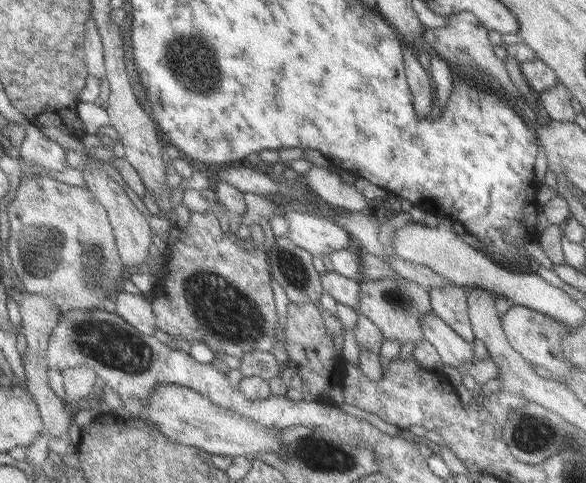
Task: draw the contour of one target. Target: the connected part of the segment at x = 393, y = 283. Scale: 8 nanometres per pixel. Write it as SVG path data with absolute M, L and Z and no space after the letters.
M377 278L375 280L362 280L358 282L359 292L357 292L357 313L366 317L377 329L379 333L383 335L383 339L387 341L397 341L399 345L403 346L404 343L419 344L422 340L421 333L421 319L423 315L426 315L431 311L430 299L428 291L424 290L416 283L407 281L403 278Z

